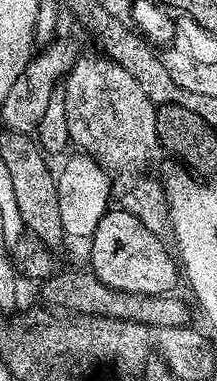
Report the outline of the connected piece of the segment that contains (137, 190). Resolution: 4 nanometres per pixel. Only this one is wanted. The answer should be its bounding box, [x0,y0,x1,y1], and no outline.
[61,53,169,235]

